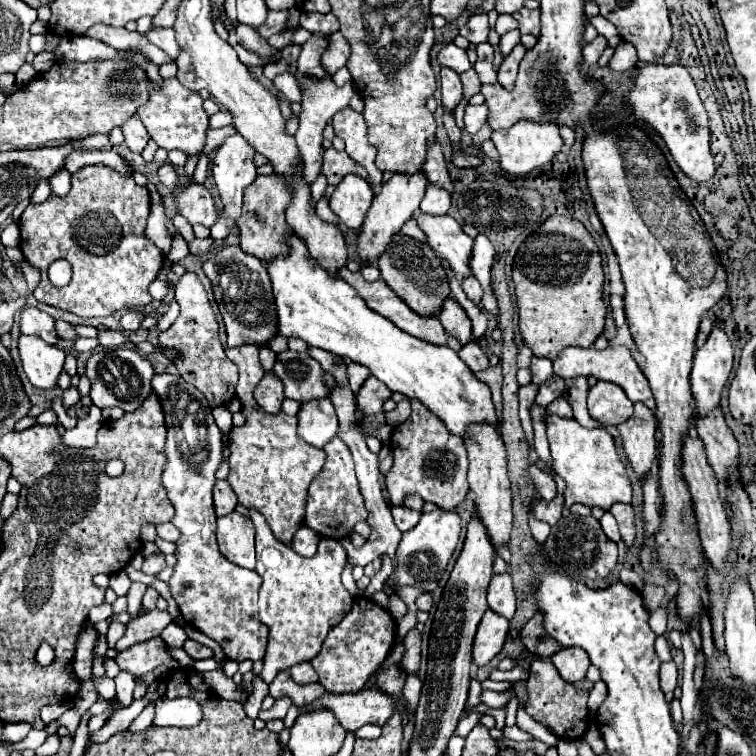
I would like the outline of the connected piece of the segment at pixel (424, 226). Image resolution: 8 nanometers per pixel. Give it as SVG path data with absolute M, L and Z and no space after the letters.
M416 213L414 215L418 219L420 229L428 235L428 243L430 247L450 263L452 271L464 279L468 275L472 275L470 269L470 257L472 257L472 247L474 247L474 239L468 237L460 223L450 217L450 215L442 215L442 217L432 217L426 213Z

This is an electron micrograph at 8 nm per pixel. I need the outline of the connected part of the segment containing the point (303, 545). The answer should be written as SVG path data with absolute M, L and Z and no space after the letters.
M302 525L302 527L296 531L294 539L292 539L292 549L294 549L298 555L302 555L302 557L312 557L312 555L316 553L318 541L320 541L320 535L318 535L316 531L312 531L310 527Z

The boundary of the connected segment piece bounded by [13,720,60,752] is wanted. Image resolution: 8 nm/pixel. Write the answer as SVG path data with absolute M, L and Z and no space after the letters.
M58 720L51 721L44 730L38 731L32 729L26 736L24 741L14 743L13 749L17 752L22 752L25 749L36 750L50 735L57 733L57 728L60 726Z

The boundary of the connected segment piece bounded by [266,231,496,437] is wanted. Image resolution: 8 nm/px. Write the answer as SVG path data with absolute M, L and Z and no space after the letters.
M294 231L284 239L288 253L266 263L272 279L274 301L278 309L278 333L300 337L308 345L326 349L348 361L366 365L376 379L390 391L422 401L434 411L446 427L464 437L466 425L474 421L496 423L496 413L486 383L478 381L456 351L444 345L432 345L400 331L392 321L368 309L340 275L324 271L310 255L306 241Z

